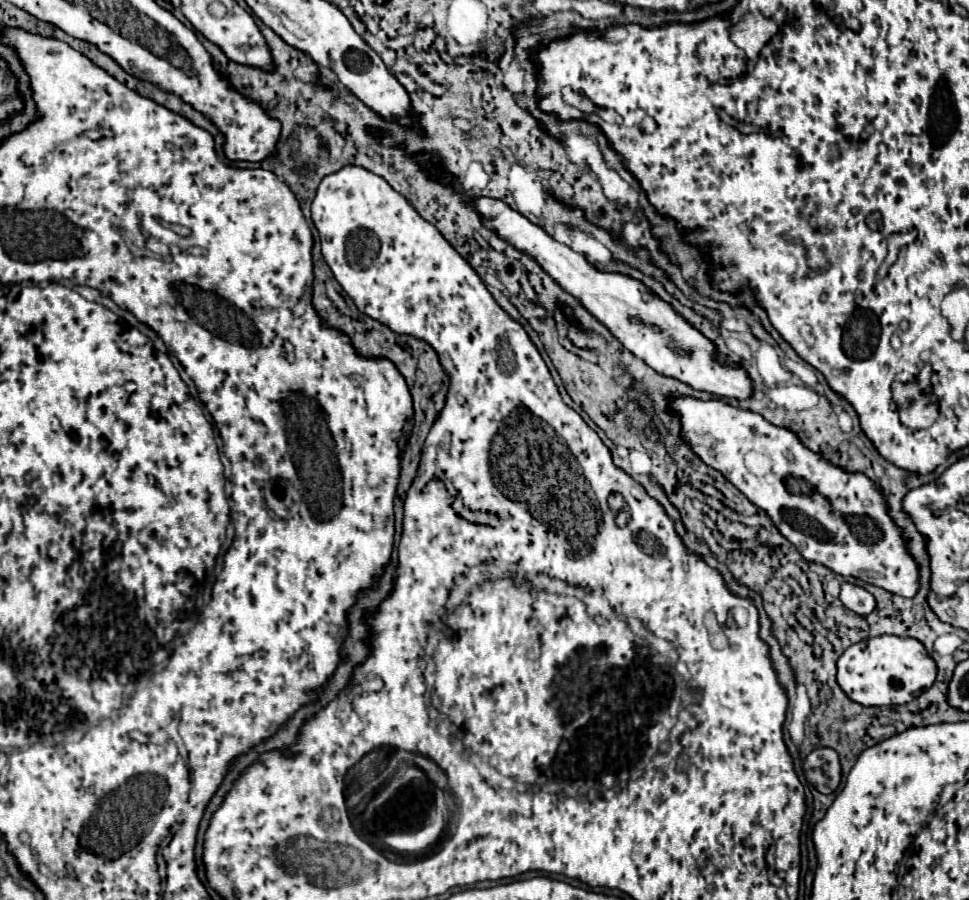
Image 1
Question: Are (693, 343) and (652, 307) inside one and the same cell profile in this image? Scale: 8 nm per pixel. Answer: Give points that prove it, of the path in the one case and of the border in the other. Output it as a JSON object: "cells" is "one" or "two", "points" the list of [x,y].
{"cells":"one","points":[[670,329]]}

